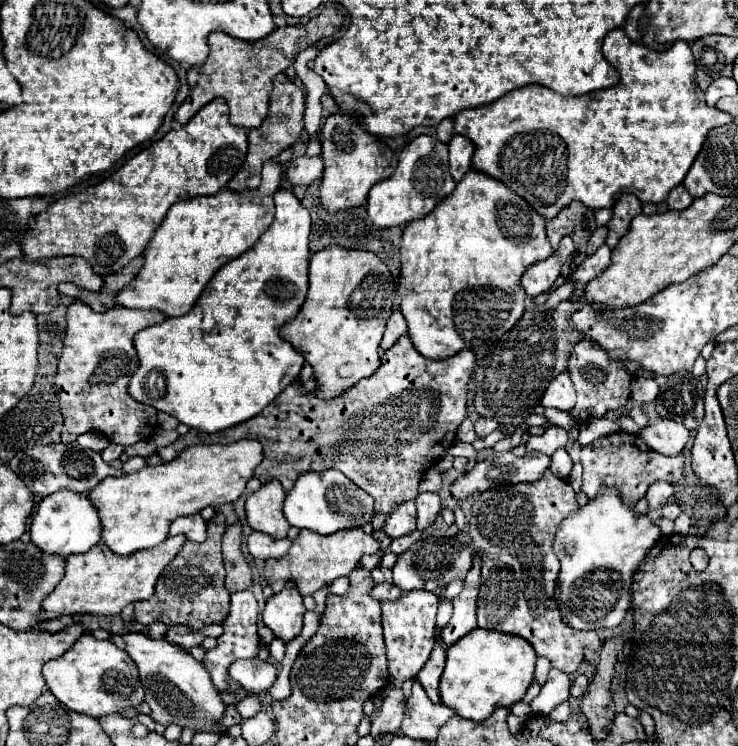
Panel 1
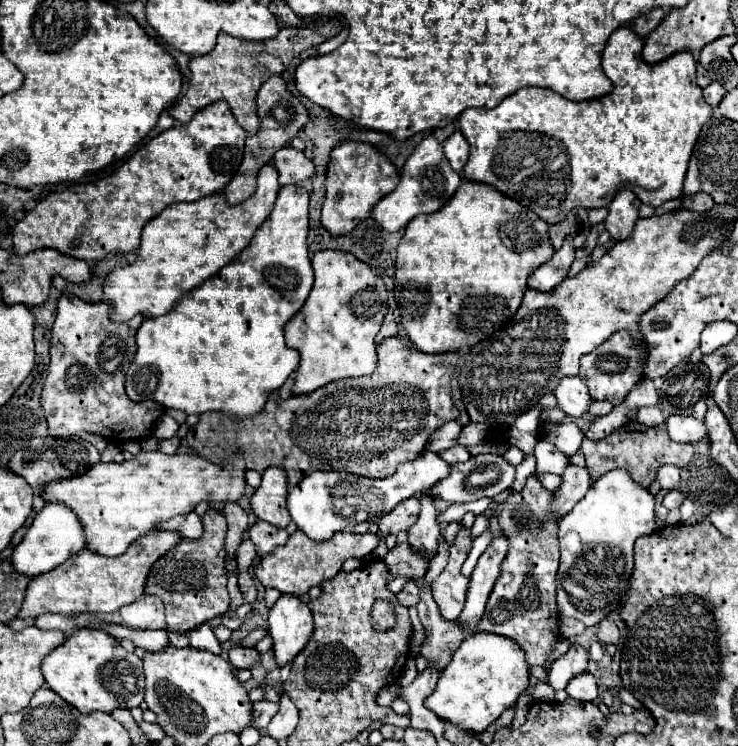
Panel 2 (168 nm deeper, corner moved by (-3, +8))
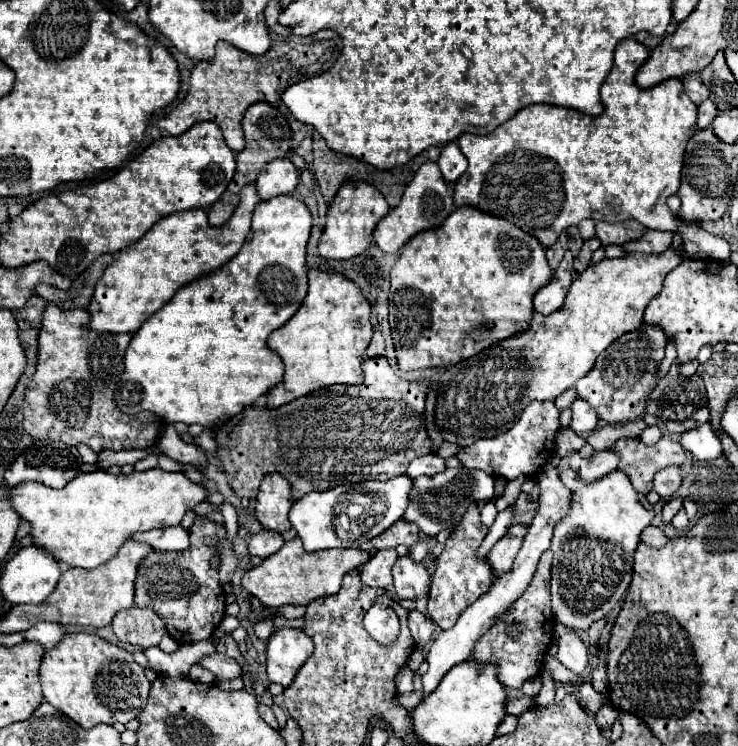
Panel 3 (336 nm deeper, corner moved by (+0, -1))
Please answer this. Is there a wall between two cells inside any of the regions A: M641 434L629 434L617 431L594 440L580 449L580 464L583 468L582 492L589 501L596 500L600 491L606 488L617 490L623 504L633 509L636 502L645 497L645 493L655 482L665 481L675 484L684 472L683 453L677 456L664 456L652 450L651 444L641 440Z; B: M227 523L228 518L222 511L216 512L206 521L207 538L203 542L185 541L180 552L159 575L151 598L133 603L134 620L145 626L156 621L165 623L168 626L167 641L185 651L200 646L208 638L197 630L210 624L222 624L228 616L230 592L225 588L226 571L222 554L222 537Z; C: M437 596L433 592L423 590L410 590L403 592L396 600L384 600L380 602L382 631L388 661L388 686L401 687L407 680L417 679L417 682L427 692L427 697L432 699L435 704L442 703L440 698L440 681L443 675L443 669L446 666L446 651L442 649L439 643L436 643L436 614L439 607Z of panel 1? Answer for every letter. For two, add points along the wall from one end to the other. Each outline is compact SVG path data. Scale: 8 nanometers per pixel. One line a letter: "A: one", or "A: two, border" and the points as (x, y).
A: one
B: two, border (168, 627), (172, 624), (186, 624), (196, 630)
C: two, border (436, 643), (426, 662), (415, 675), (416, 677)

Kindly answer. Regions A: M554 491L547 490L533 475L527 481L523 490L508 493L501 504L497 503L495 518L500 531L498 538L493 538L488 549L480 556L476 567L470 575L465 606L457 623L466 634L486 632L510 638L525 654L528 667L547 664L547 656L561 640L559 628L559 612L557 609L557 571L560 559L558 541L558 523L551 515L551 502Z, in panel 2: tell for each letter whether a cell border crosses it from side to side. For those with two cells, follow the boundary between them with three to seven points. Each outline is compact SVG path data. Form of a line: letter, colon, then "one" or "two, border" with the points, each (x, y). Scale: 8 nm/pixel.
A: two, border (503, 532), (508, 539), (508, 548), (500, 565), (500, 573), (478, 619), (477, 630)

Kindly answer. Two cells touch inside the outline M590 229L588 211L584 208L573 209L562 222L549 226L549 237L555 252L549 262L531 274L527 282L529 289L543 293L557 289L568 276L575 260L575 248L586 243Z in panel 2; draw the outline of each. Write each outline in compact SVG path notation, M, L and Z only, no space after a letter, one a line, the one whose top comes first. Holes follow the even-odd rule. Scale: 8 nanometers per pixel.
M575 208L562 222L549 226L549 237L555 250L562 246L568 236L572 236L575 247L581 247L586 243L590 229L588 211L584 208Z
M572 236L564 239L562 246L555 250L552 259L538 267L528 279L528 287L538 292L548 293L557 289L568 276L575 260L575 245Z

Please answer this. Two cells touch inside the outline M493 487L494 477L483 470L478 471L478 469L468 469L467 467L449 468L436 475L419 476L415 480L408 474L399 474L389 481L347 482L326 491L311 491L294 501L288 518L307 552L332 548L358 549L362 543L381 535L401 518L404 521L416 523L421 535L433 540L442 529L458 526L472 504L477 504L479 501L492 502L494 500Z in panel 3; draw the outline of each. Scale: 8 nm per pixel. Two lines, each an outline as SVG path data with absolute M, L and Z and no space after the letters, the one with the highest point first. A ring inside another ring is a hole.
M467 467L449 468L436 475L419 476L414 480L411 502L402 519L416 523L421 535L433 540L442 529L458 526L472 504L477 504L479 501L492 502L494 500L493 487L494 477L483 470L478 471L478 469Z
M399 474L389 481L342 483L326 491L311 491L295 500L288 518L307 552L358 549L403 518L411 502L411 490L414 490L414 480L408 474Z

